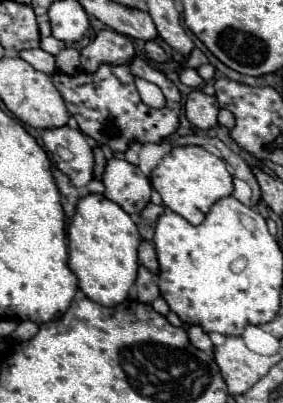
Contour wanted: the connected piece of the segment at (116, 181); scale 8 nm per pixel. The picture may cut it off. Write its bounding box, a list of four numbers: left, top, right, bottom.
[103,160,151,214]

